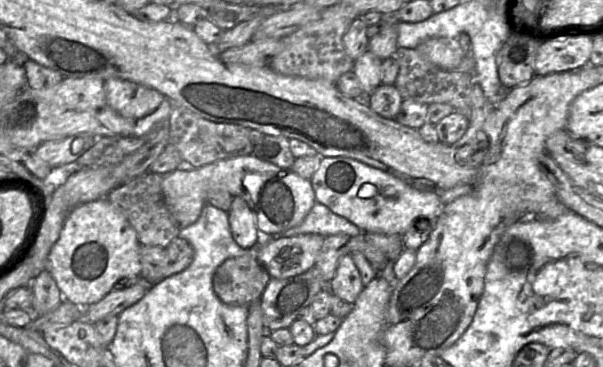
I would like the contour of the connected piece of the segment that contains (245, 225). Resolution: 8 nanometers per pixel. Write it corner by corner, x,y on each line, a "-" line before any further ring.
233,197
228,219
233,239
241,248
253,248
260,241
262,235
256,226
254,215
241,197

